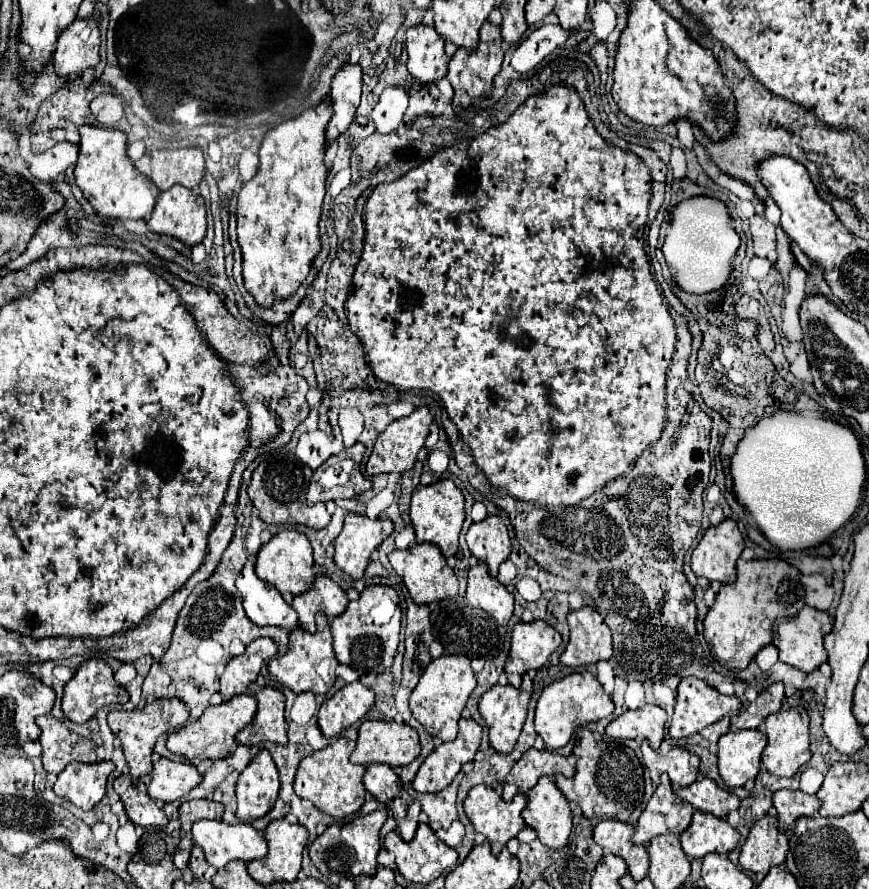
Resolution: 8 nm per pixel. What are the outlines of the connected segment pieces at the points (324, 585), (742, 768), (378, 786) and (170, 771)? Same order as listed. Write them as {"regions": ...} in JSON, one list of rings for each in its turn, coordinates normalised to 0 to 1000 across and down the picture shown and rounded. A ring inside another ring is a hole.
{"regions":[[[[365,648],[358,664],[337,673],[337,684],[344,691],[344,704],[353,711],[362,711],[362,691],[374,688],[376,695],[395,691],[402,675],[392,659],[376,648]]],[[[841,821],[827,830],[825,839],[827,871],[837,884],[846,886],[867,877],[873,868],[883,830],[876,821]]],[[[445,859],[422,862],[418,880],[422,891],[427,891],[436,902],[441,902],[452,913],[459,940],[466,947],[473,947],[482,927],[480,918],[484,913],[484,907],[464,889],[459,873],[450,866],[450,862]]],[[[183,853],[176,859],[174,880],[169,884],[169,891],[181,902],[199,902],[204,898],[211,898],[215,891],[220,891],[229,880],[231,871],[224,866],[222,859],[215,857],[199,857],[192,853]]]]}

